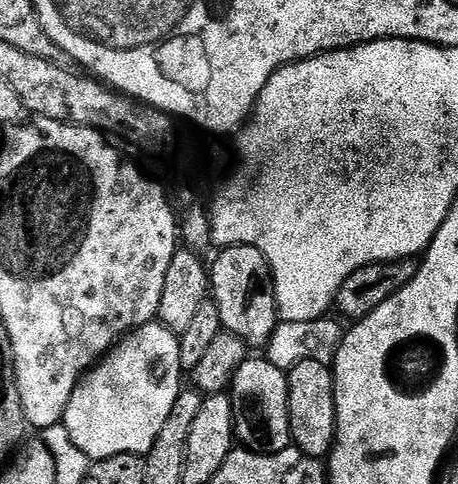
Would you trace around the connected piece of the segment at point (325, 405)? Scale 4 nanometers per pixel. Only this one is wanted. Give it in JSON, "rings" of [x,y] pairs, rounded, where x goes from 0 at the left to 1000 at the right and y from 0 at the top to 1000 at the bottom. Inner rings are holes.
{"rings":[[[681,742],[657,748],[629,764],[631,872],[640,919],[657,936],[694,948],[716,946],[736,901],[736,851],[731,849],[731,800],[727,764],[716,754]]]}

